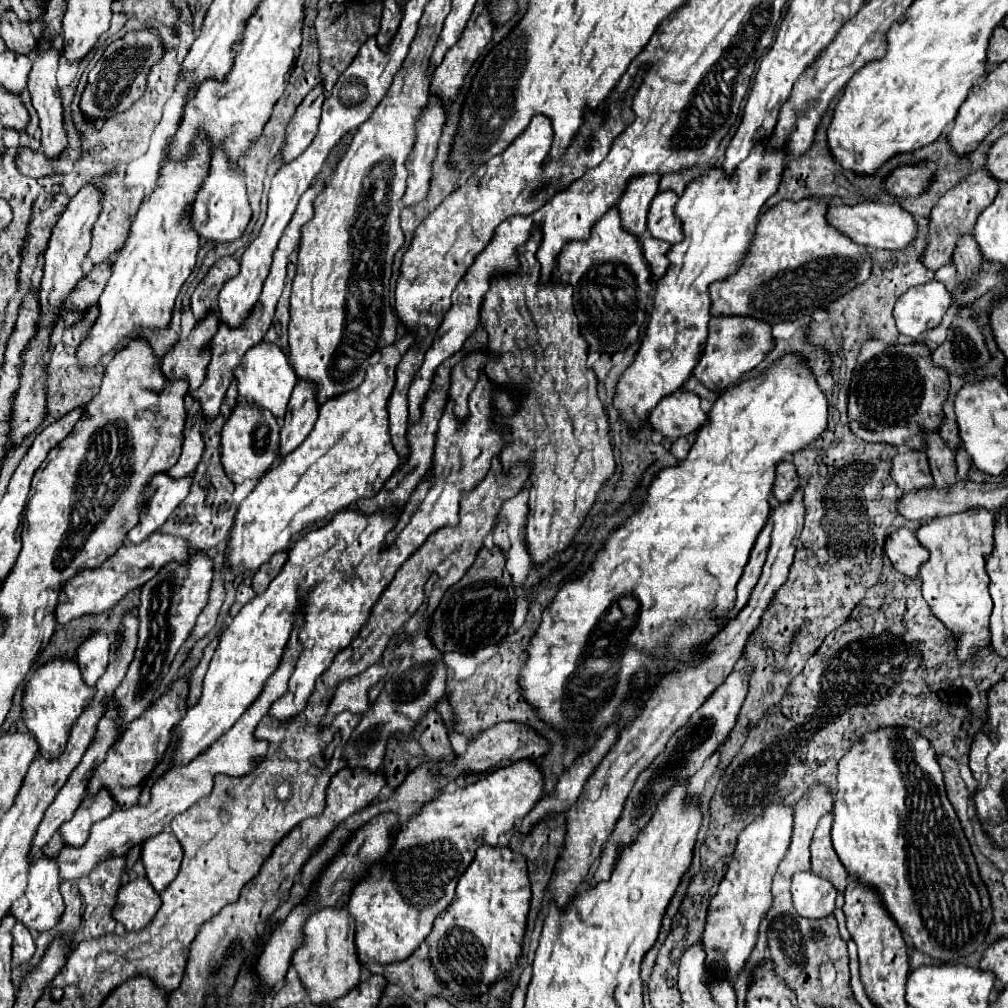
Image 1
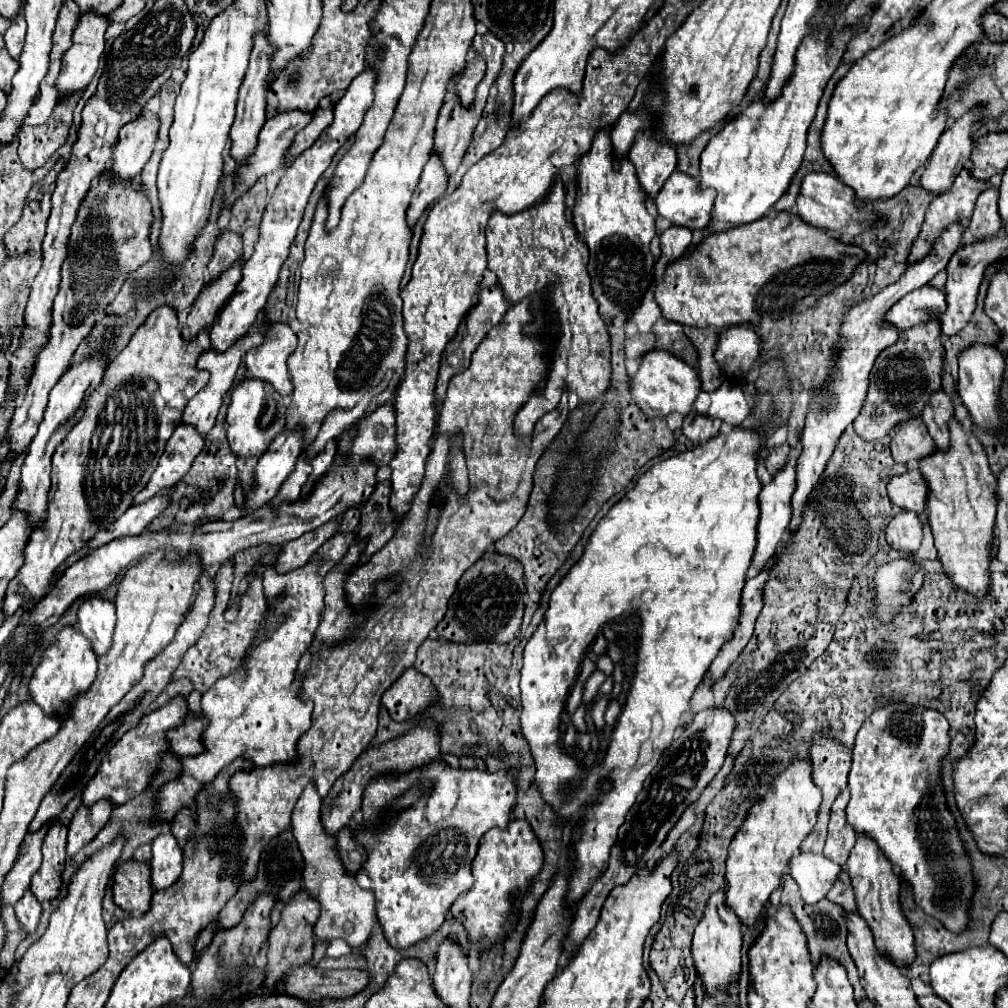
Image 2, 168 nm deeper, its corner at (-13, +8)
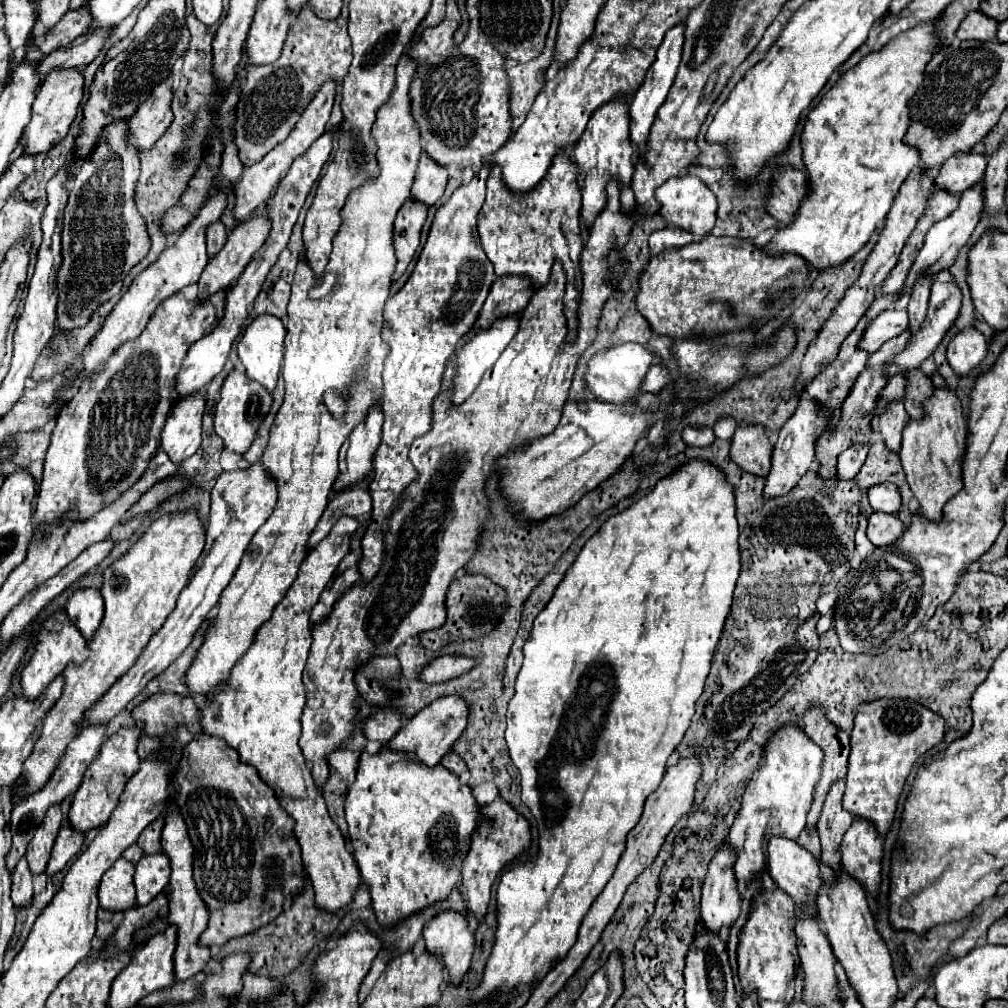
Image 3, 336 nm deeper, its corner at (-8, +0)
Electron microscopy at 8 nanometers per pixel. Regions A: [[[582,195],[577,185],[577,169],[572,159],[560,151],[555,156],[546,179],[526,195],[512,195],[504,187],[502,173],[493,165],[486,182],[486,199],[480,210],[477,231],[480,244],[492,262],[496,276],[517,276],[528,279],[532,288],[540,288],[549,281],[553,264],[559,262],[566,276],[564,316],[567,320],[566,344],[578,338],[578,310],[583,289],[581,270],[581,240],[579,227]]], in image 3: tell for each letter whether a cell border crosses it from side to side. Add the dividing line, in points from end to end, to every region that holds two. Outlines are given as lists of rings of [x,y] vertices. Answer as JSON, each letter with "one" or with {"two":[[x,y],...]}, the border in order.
{"A":"one"}

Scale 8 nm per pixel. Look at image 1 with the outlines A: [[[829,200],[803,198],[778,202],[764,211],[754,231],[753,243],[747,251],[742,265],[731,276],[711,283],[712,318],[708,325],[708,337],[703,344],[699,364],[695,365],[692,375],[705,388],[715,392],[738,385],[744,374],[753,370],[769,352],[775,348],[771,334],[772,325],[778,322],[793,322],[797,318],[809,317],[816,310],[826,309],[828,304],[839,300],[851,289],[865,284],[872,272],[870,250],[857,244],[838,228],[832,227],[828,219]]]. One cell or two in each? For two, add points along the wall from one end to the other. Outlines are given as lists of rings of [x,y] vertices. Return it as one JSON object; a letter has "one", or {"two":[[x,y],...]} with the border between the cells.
{"A":{"two":[[712,315],[748,314],[764,319],[771,325]]}}

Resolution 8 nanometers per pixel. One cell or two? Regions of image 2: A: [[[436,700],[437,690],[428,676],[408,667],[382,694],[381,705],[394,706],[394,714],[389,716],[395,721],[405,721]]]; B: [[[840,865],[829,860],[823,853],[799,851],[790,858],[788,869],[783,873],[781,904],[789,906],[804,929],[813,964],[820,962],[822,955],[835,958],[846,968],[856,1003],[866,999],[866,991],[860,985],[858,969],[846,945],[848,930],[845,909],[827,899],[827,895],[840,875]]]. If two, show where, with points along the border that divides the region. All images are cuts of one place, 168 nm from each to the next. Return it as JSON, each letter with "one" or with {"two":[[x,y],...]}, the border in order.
{"A":"one","B":{"two":[[785,872],[795,882],[799,895],[808,903],[815,903],[819,899],[826,897]]}}

